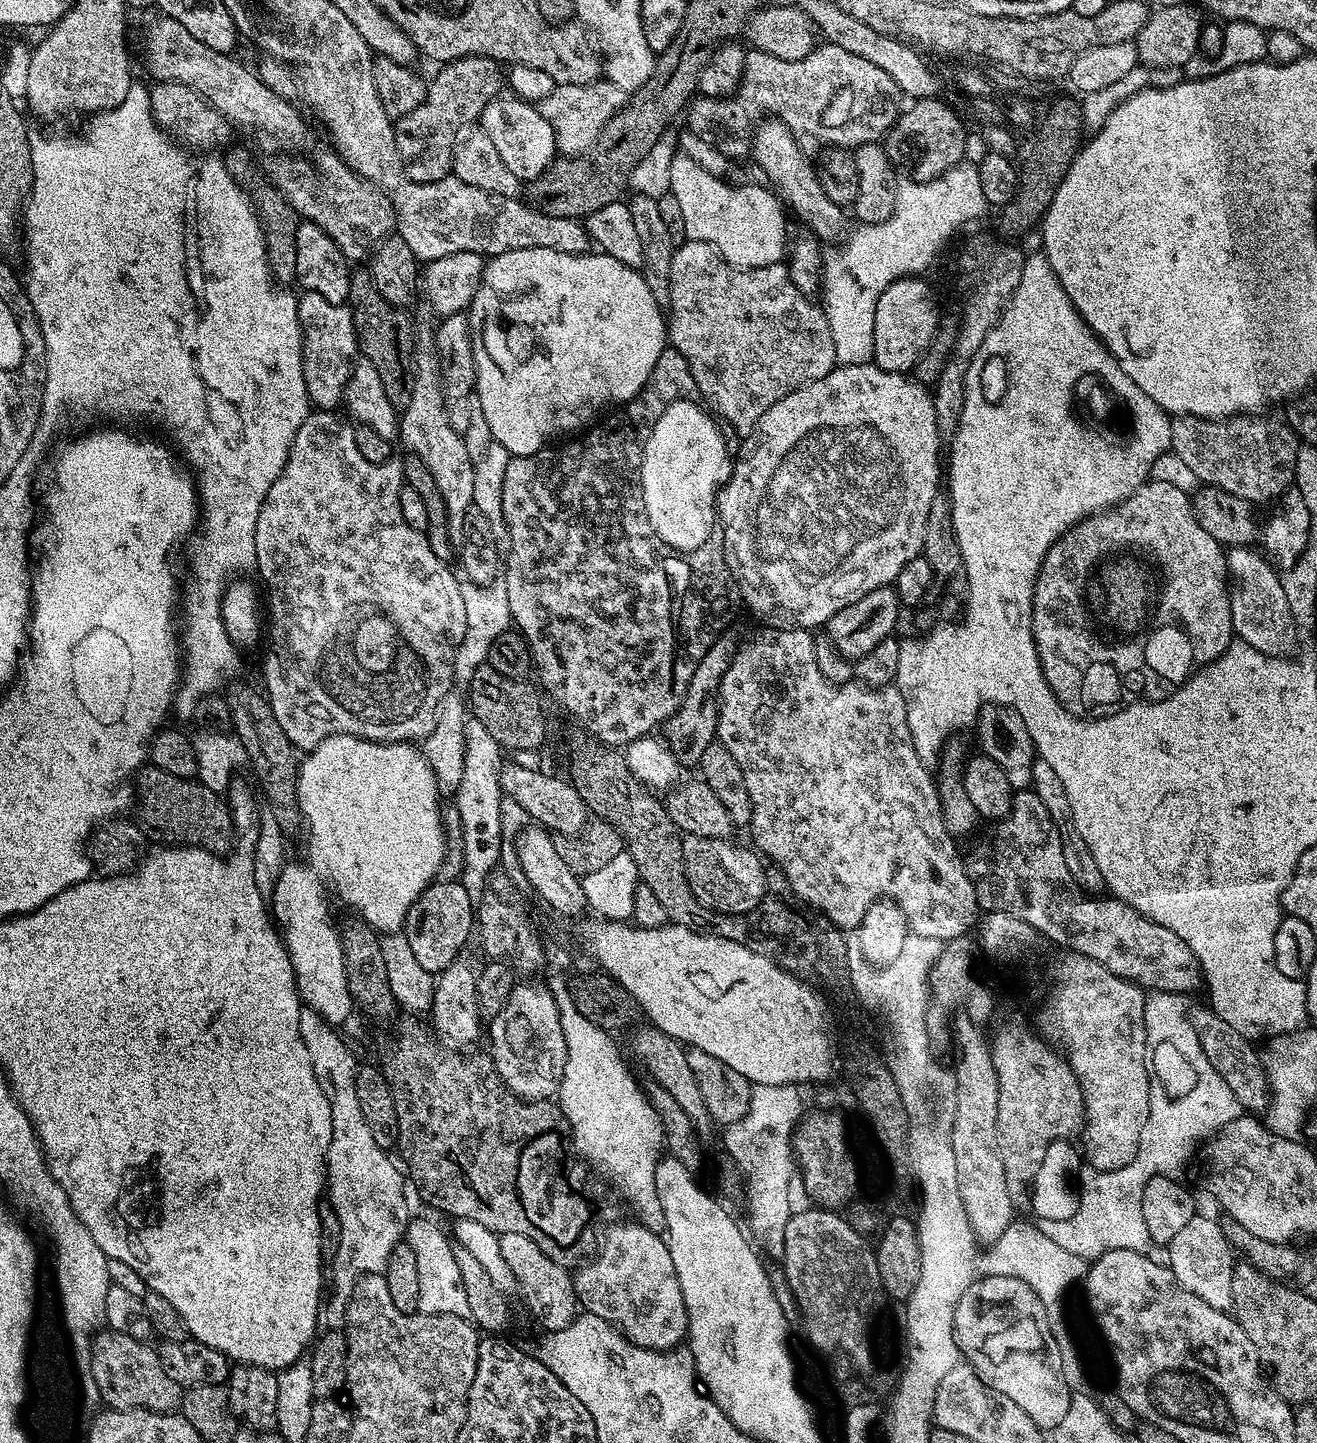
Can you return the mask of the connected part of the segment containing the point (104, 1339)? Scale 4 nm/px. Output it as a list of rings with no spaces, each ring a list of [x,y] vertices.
[[[113,1330],[106,1331],[107,1333],[100,1334],[91,1341],[92,1352],[90,1358],[94,1362],[97,1370],[104,1368],[104,1363],[108,1360],[108,1378],[106,1385],[109,1394],[112,1395],[111,1405],[116,1408],[145,1408],[151,1412],[166,1412],[173,1413],[179,1409],[182,1404],[182,1389],[179,1384],[174,1382],[174,1378],[170,1378],[166,1374],[166,1370],[160,1364],[160,1353],[155,1347],[151,1348],[152,1344],[143,1340],[136,1340],[126,1333],[116,1332]]]

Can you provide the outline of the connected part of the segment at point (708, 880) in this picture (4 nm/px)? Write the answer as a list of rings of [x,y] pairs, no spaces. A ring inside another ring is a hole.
[[[685,835],[682,839],[682,874],[687,878],[690,890],[694,890],[694,898],[698,898],[698,902],[702,902],[713,912],[722,912],[726,916],[740,918],[748,914],[744,912],[754,911],[764,896],[765,861],[751,847],[748,848],[735,848],[728,840],[715,840],[709,836]]]

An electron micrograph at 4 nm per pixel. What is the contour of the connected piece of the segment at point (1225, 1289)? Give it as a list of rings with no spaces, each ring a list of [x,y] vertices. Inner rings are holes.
[[[1196,1214],[1190,1218],[1186,1226],[1178,1234],[1174,1235],[1173,1240],[1166,1246],[1168,1252],[1168,1264],[1170,1275],[1177,1285],[1183,1291],[1194,1294],[1198,1298],[1202,1298],[1202,1302],[1206,1302],[1206,1306],[1210,1306],[1219,1312],[1228,1312],[1233,1307],[1234,1295],[1232,1296],[1232,1287],[1237,1287],[1237,1265],[1234,1263],[1234,1249],[1230,1242],[1227,1241],[1223,1234],[1221,1225],[1215,1220],[1212,1221],[1208,1216]]]

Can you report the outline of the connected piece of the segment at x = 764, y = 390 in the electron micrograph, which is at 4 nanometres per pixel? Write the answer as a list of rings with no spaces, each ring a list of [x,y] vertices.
[[[688,240],[673,251],[666,301],[667,307],[672,307],[672,316],[670,312],[666,336],[671,347],[682,353],[692,368],[696,392],[708,399],[707,407],[725,425],[751,430],[774,402],[786,398],[795,388],[830,374],[837,367],[825,309],[815,308],[810,301],[792,284],[783,263],[761,268],[734,268],[720,259],[711,244],[700,240]]]

